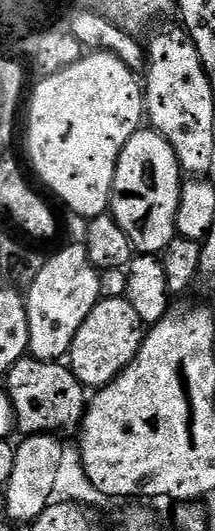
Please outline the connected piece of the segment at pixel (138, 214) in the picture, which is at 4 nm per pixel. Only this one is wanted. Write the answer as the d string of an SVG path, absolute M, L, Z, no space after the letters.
M139 129L120 153L109 214L128 233L135 252L157 256L176 238L176 213L184 182L184 171L178 162L175 144L153 129Z

